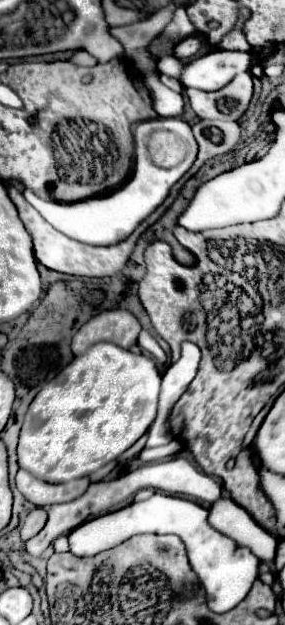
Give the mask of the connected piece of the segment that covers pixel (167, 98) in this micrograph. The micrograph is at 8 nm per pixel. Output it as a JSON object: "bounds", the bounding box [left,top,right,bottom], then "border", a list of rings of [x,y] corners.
{"bounds":[142,71,184,117],"border":[[[156,71],[144,73],[142,80],[144,85],[148,87],[148,91],[150,91],[152,107],[160,117],[178,117],[178,115],[182,115],[182,107],[184,107],[182,95],[168,89],[166,85],[162,85]]]}

